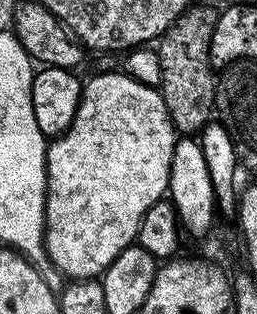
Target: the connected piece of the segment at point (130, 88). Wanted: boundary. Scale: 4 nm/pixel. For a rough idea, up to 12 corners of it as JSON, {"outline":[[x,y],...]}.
{"outline":[[116,70],[45,149],[45,252],[97,279],[166,198],[179,135]]}

